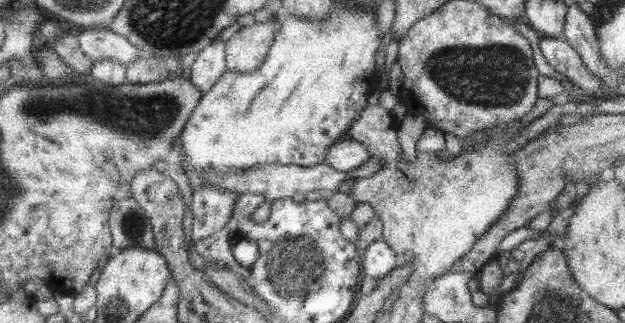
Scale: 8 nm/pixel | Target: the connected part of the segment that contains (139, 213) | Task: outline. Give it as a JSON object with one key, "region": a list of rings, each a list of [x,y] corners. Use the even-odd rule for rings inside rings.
{"region":[[[126,198],[123,202],[118,202],[111,217],[116,251],[133,247],[159,251],[153,223],[141,204],[134,198]]]}

